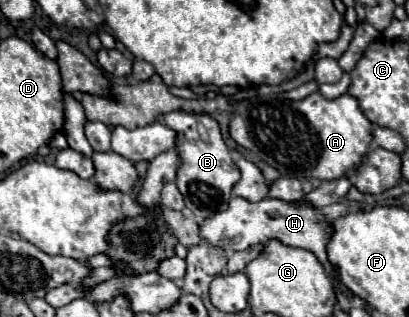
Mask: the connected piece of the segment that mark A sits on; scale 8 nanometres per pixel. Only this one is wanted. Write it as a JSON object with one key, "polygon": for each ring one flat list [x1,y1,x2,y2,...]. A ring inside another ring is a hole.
{"polygon":[[318,91,302,101,246,99,234,105,230,121,232,139,260,155,268,165,290,177,316,177,320,181,340,179,348,171,356,171,370,151,372,131,374,123,348,93,338,99,324,99]]}

